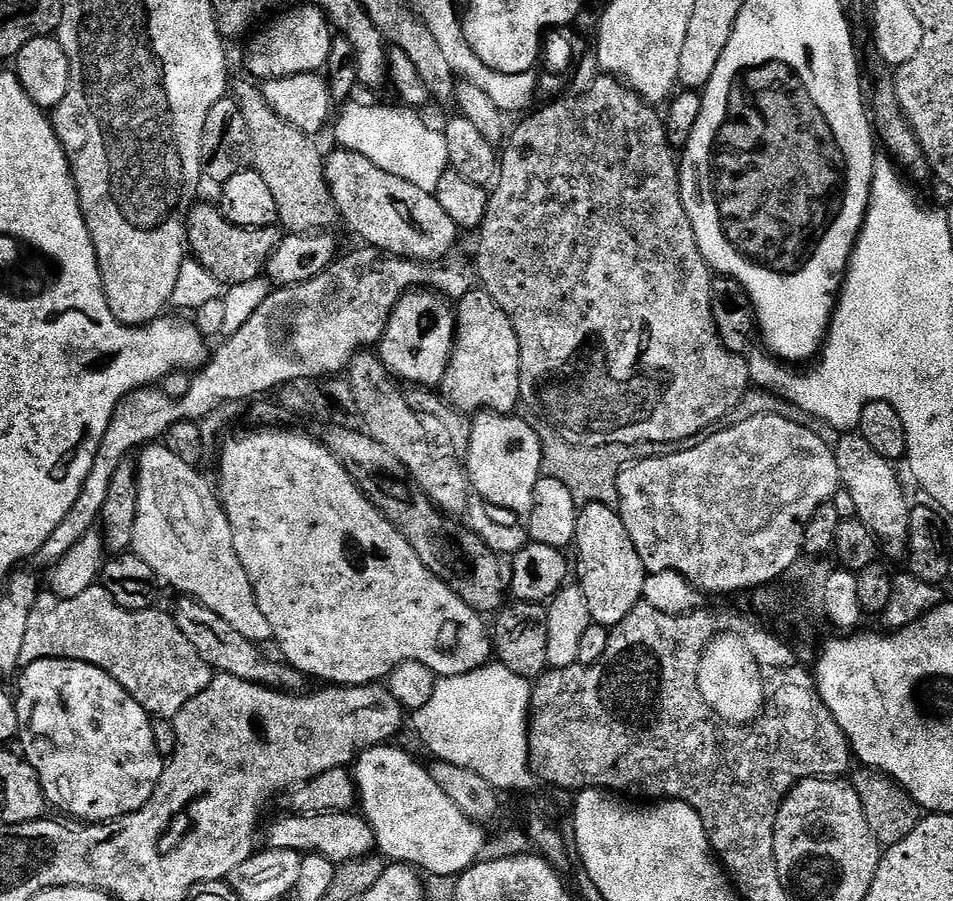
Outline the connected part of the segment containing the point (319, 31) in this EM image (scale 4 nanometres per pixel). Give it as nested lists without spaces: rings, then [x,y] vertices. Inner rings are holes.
[[[305,4],[288,10],[253,38],[248,48],[248,74],[265,80],[321,71],[328,63],[333,39],[333,29],[320,8]]]

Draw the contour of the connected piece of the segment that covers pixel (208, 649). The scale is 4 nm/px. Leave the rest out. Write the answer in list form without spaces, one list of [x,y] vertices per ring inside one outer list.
[[[180,598],[176,610],[174,609],[176,625],[182,630],[182,634],[186,634],[190,646],[194,646],[194,650],[198,650],[200,657],[217,673],[294,693],[299,693],[305,687],[306,677],[303,672],[283,659],[271,660],[260,649],[263,647],[257,641],[242,638],[242,634],[238,634],[238,630],[234,630],[234,626],[230,626],[226,618],[218,618],[216,609],[208,607],[207,603],[200,601],[199,604],[196,600],[184,599],[188,598]]]

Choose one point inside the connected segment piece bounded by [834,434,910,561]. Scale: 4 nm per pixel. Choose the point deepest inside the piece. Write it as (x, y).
(880, 503)

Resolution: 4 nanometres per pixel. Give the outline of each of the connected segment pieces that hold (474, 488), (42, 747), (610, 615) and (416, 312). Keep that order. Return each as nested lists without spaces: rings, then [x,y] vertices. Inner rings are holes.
[[[487,410],[477,411],[470,423],[472,429],[466,453],[466,471],[471,491],[497,510],[503,510],[516,518],[527,518],[530,506],[534,506],[534,486],[538,486],[542,475],[542,446],[535,427],[531,423],[528,425],[520,414]]]
[[[40,660],[33,664],[26,665],[19,673],[20,689],[14,692],[14,699],[17,708],[20,731],[18,735],[18,748],[25,760],[34,770],[40,779],[40,785],[44,791],[44,799],[49,805],[61,808],[64,812],[76,816],[77,821],[103,824],[109,820],[116,820],[120,816],[129,816],[137,812],[154,794],[158,782],[164,773],[165,757],[158,754],[158,746],[154,746],[154,730],[152,729],[152,717],[142,705],[137,702],[131,694],[116,682],[110,674],[99,669],[98,666],[87,664],[84,661],[72,660]]]
[[[586,504],[579,509],[580,517],[576,523],[576,572],[580,575],[578,589],[587,597],[587,605],[592,615],[591,623],[600,624],[606,629],[615,629],[615,624],[623,625],[644,595],[646,569],[642,558],[638,558],[638,550],[634,550],[634,542],[630,542],[630,534],[622,522],[619,511],[607,504]]]
[[[414,288],[400,297],[391,312],[378,345],[378,355],[397,380],[434,388],[444,380],[455,337],[456,313],[453,303],[443,293],[428,288]]]

